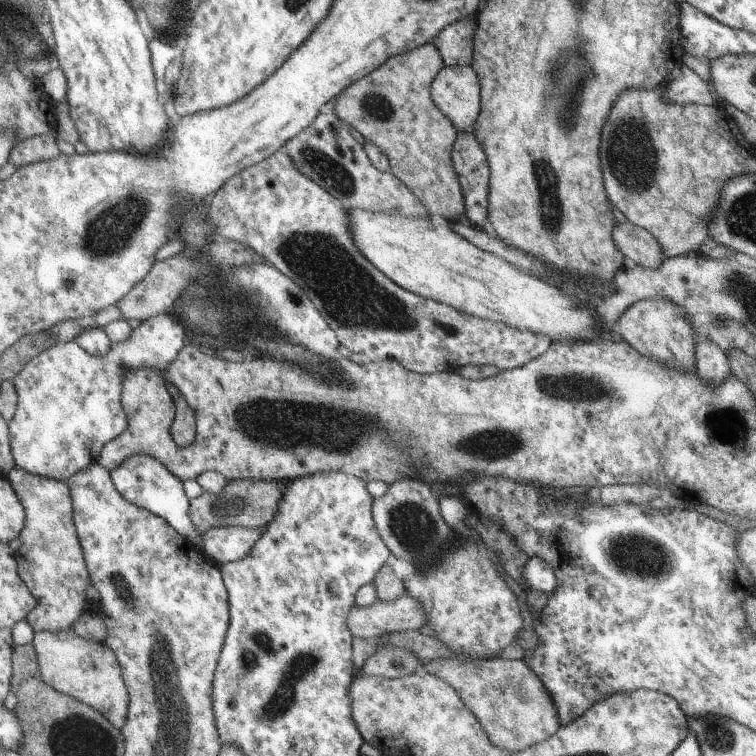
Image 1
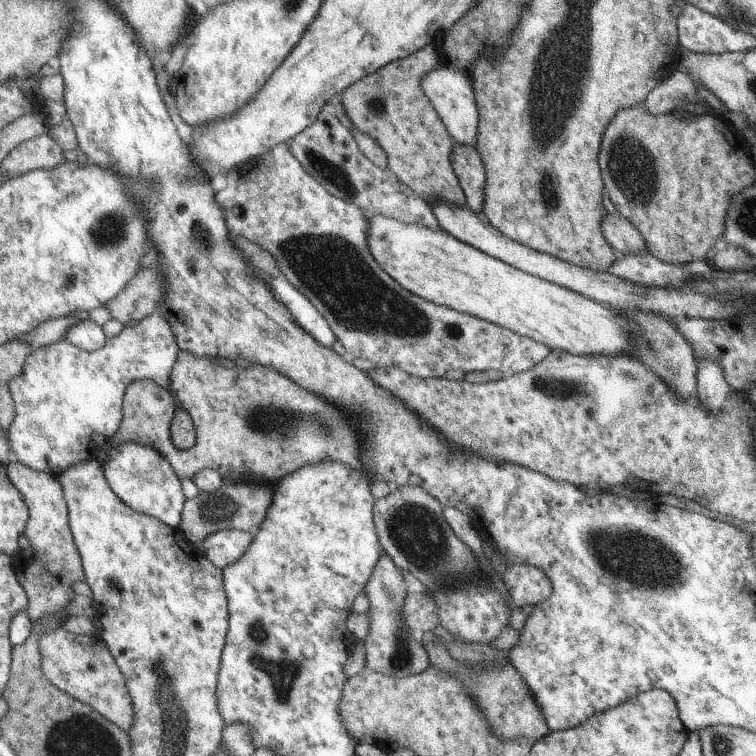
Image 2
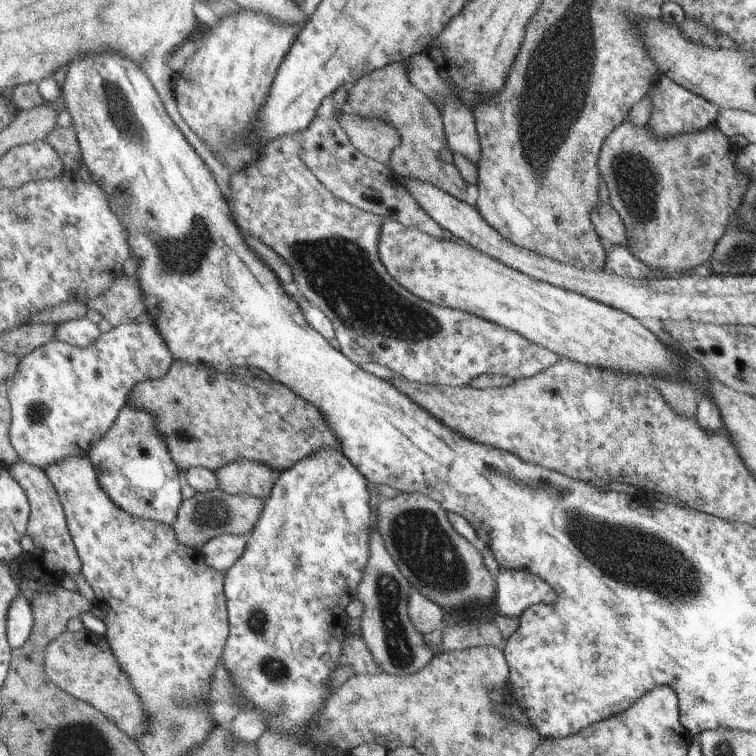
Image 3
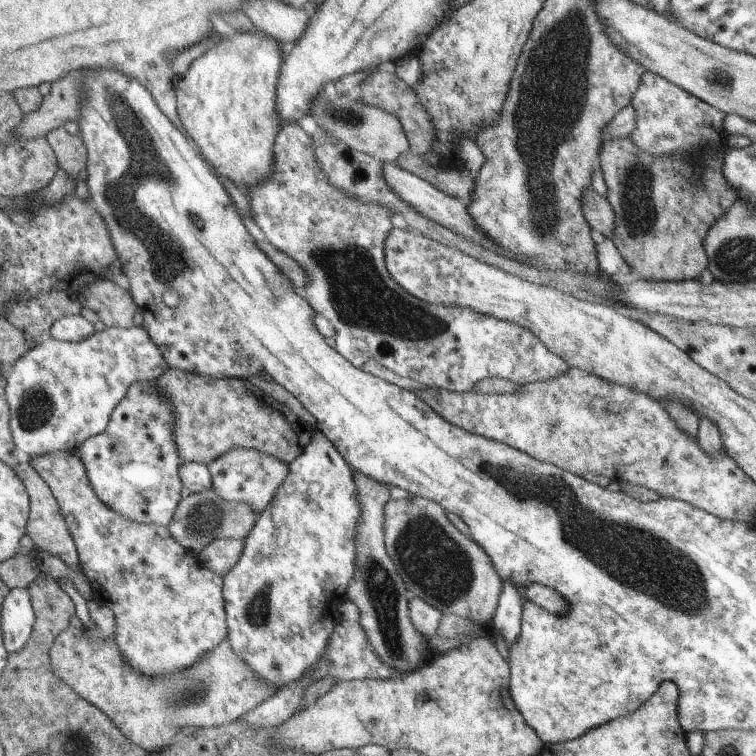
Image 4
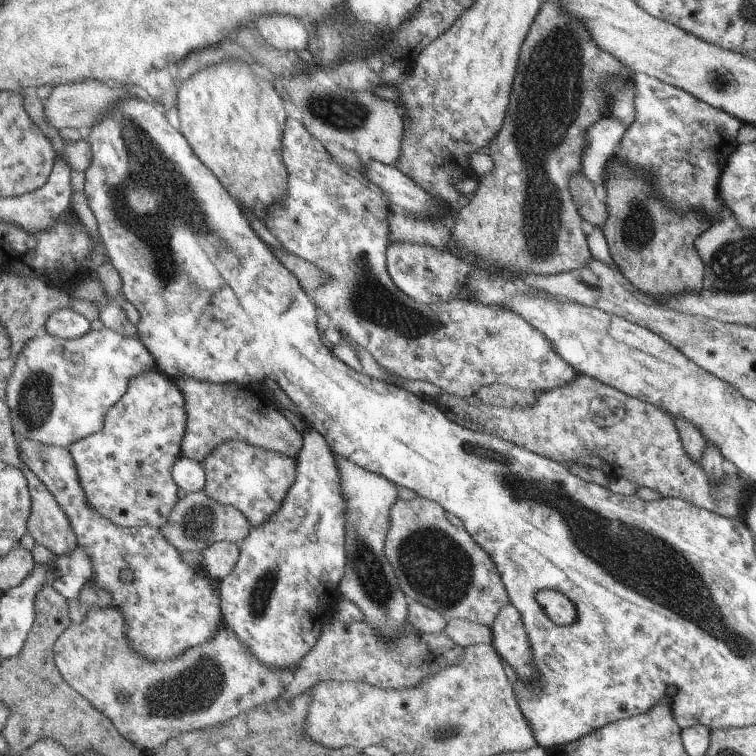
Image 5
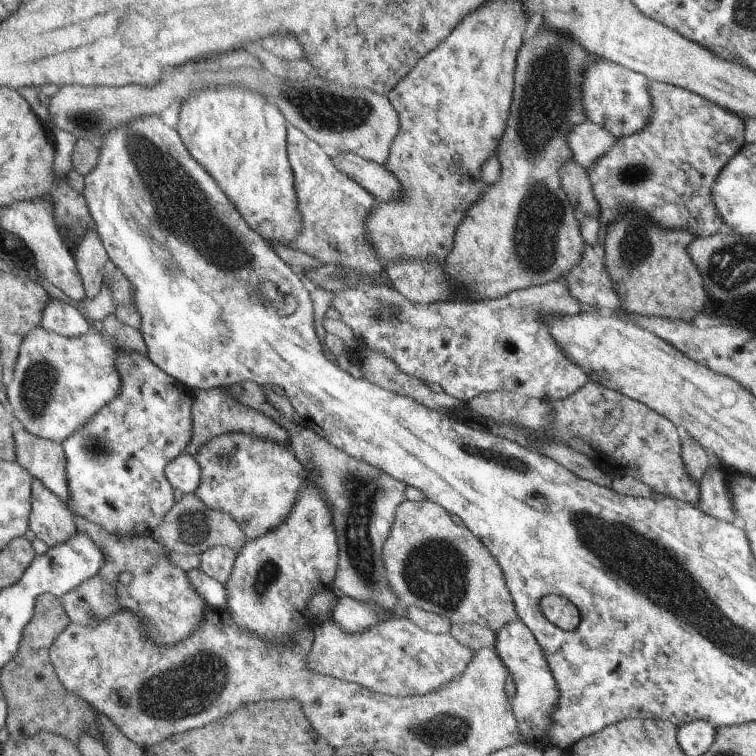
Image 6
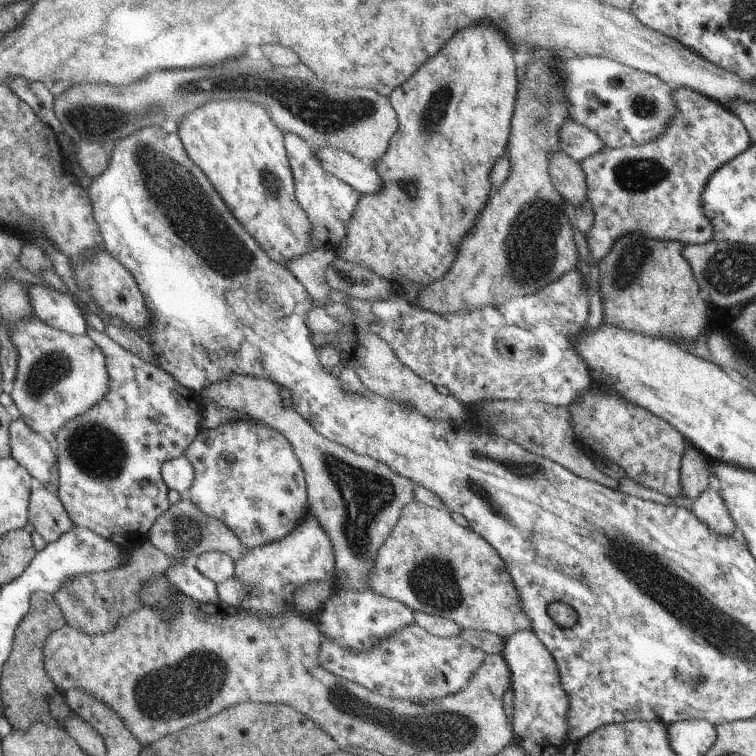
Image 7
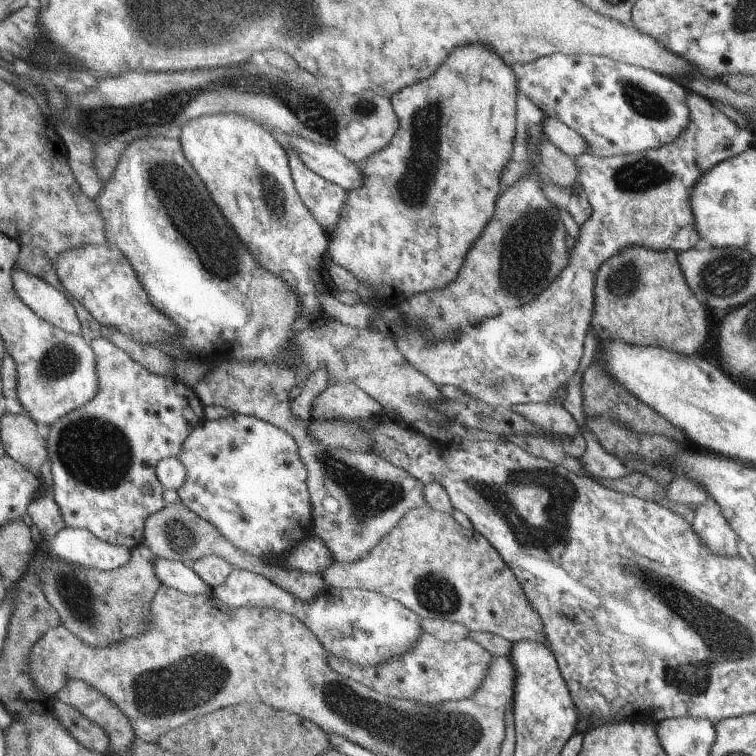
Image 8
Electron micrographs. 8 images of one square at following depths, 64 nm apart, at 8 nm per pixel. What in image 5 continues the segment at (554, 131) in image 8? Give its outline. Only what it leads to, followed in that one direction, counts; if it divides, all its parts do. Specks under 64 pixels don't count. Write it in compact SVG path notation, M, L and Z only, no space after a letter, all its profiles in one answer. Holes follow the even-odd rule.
M601 117L597 123L586 130L586 147L582 152L582 172L593 184L595 194L604 197L603 170L615 146L623 138L627 126L615 118Z

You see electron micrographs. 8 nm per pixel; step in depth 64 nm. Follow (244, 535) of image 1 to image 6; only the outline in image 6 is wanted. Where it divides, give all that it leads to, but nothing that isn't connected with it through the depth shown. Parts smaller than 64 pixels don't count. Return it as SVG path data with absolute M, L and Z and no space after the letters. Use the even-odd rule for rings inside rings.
M215 546L215 548L208 548L205 552L200 553L198 558L198 569L224 585L234 572L235 559L238 556L230 548Z

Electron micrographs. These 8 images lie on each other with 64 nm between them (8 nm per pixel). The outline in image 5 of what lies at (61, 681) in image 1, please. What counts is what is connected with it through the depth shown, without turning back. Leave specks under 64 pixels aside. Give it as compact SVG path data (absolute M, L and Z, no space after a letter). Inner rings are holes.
M114 607L91 612L91 616L87 616L87 620L81 624L72 622L55 643L54 659L67 684L87 697L120 734L143 752L161 748L169 739L184 732L226 723L259 704L277 699L286 690L286 681L297 670L279 670L259 664L259 660L235 636L234 630L225 624L225 620L222 620L215 636L206 643L189 648L175 659L147 661L143 656L137 656L131 648L131 640L127 640L126 636L126 621Z

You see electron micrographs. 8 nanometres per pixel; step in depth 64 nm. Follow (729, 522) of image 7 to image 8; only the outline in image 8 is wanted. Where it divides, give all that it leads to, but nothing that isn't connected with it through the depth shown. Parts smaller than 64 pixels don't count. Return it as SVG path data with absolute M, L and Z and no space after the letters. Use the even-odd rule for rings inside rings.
M709 496L693 508L689 523L694 527L699 540L717 556L739 556L736 534L729 528L722 509Z

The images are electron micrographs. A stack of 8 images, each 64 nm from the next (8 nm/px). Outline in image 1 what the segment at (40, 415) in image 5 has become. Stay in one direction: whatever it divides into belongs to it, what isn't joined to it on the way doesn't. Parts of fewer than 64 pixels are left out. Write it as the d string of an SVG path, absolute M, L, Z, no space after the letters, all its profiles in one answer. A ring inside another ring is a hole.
M165 312L151 316L151 318L147 318L147 320L143 320L138 324L131 324L129 337L122 342L110 343L109 352L107 352L105 356L95 356L87 352L86 349L81 348L75 341L56 343L39 352L39 356L35 356L21 371L21 374L18 374L14 378L15 388L17 388L17 398L19 398L19 400L17 412L10 422L10 431L13 456L19 468L23 468L23 470L31 472L31 474L39 474L39 476L47 476L47 478L53 478L67 483L67 480L71 480L73 476L77 475L77 472L87 470L87 468L93 466L94 463L97 463L102 448L106 446L106 443L113 440L115 436L123 434L129 427L129 418L126 416L121 403L122 388L124 387L127 376L129 376L131 372L147 372L147 368L151 368L151 370L155 370L155 372L167 372L167 367L174 362L178 352L182 350L183 337L183 327L181 323L176 318L172 317L169 312ZM171 384L167 386L167 392L169 392L169 396L173 400L173 407L175 408L175 418L173 418L171 428L169 428L171 439L177 446L188 446L195 437L193 412L187 406L185 400L183 400L183 396Z

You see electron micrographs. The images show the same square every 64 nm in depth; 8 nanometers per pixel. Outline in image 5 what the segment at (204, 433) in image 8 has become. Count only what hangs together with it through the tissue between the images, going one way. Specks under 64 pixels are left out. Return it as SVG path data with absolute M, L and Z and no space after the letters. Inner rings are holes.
M227 440L205 456L202 462L205 484L201 492L221 506L238 508L250 521L250 530L253 530L282 510L286 496L294 486L297 466L293 457L283 456L281 452L257 448L243 440Z

